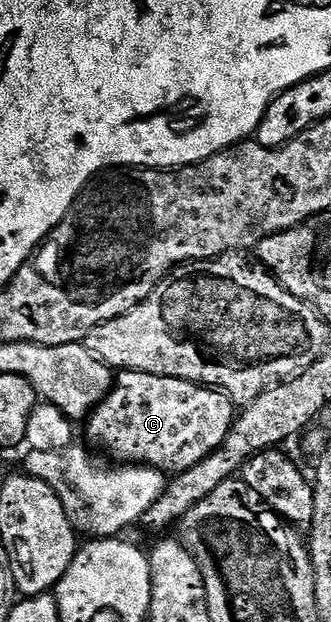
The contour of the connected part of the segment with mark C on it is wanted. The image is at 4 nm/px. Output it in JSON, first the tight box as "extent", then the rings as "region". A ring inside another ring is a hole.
{"extent":[87,370,234,472],"region":[[[126,370],[117,373],[114,378],[114,385],[109,390],[108,395],[100,402],[100,405],[92,411],[87,419],[88,434],[101,446],[104,450],[109,450],[114,457],[117,458],[117,463],[120,464],[139,464],[141,466],[151,466],[154,470],[161,472],[183,472],[189,470],[191,466],[196,466],[204,458],[210,457],[212,453],[219,449],[220,445],[226,440],[228,429],[232,427],[234,421],[234,403],[226,394],[221,394],[220,391],[211,389],[207,386],[200,386],[197,382],[187,382],[186,380],[178,380],[177,378],[159,378],[153,374],[143,374],[137,370]]]}

